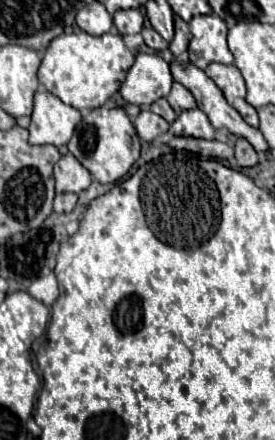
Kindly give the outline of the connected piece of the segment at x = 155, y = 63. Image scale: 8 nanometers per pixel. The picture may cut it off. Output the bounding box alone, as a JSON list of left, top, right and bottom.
[119,53,173,107]

